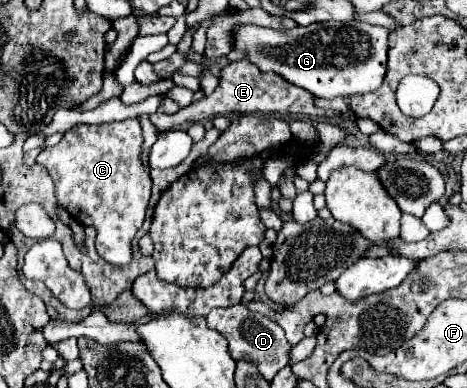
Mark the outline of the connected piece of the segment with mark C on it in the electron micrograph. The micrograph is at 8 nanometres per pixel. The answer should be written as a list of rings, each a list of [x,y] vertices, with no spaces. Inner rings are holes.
[[[125,119],[105,125],[75,125],[57,145],[45,147],[37,157],[55,183],[59,205],[79,223],[97,229],[97,253],[111,265],[131,263],[131,241],[145,219],[151,177],[141,161],[141,147],[139,121]]]

